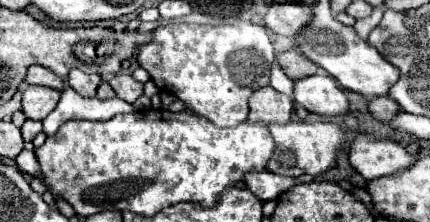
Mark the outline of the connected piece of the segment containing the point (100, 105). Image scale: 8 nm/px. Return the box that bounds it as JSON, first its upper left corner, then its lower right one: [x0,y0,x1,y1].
[42,84,134,136]

